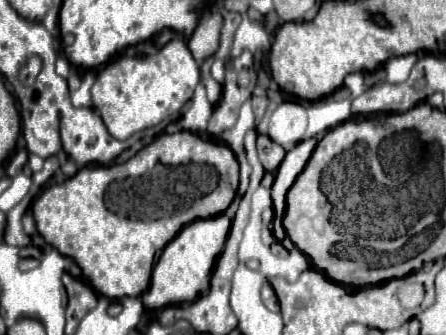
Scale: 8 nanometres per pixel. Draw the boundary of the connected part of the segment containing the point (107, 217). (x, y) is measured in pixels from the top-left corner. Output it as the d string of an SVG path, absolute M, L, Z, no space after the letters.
M193 132L161 134L125 164L87 166L63 184L45 190L33 202L33 218L37 232L45 238L45 242L55 246L63 256L73 258L97 294L115 300L123 296L137 298L149 288L157 250L163 250L165 244L173 240L177 232L189 222L223 214L233 202L237 186L239 164L227 146L203 140Z

